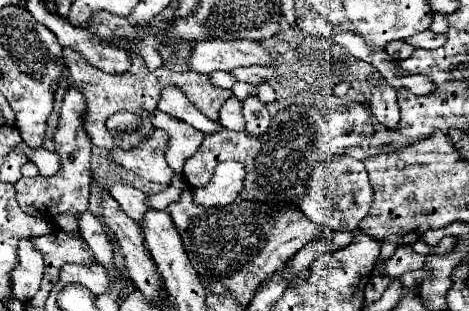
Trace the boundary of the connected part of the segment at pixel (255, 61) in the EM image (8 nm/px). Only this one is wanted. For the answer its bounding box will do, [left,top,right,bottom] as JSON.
[188,40,272,74]

